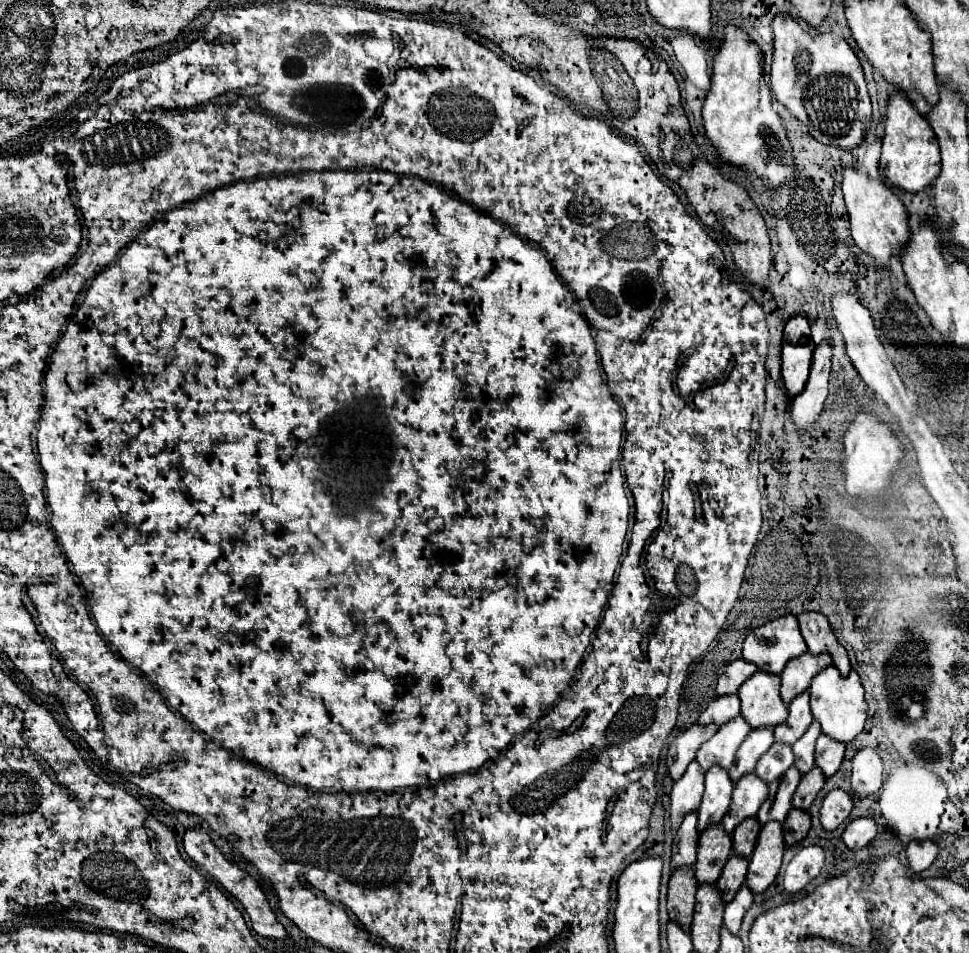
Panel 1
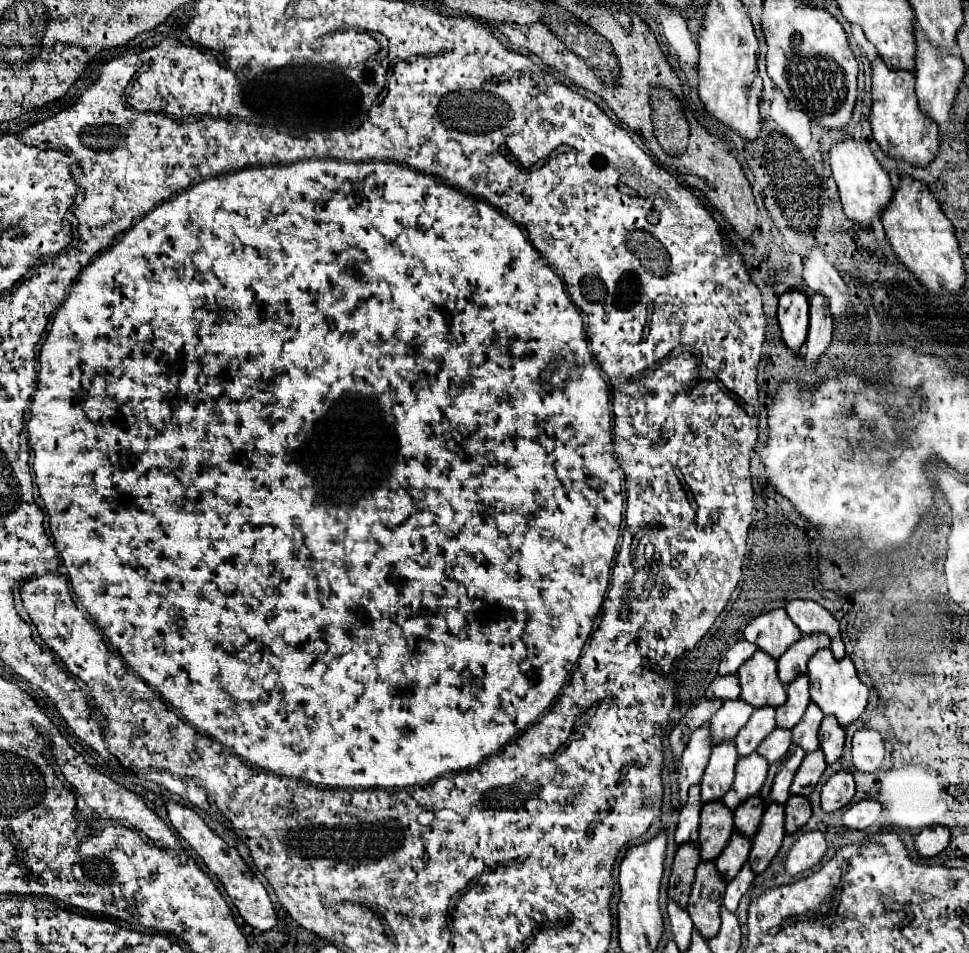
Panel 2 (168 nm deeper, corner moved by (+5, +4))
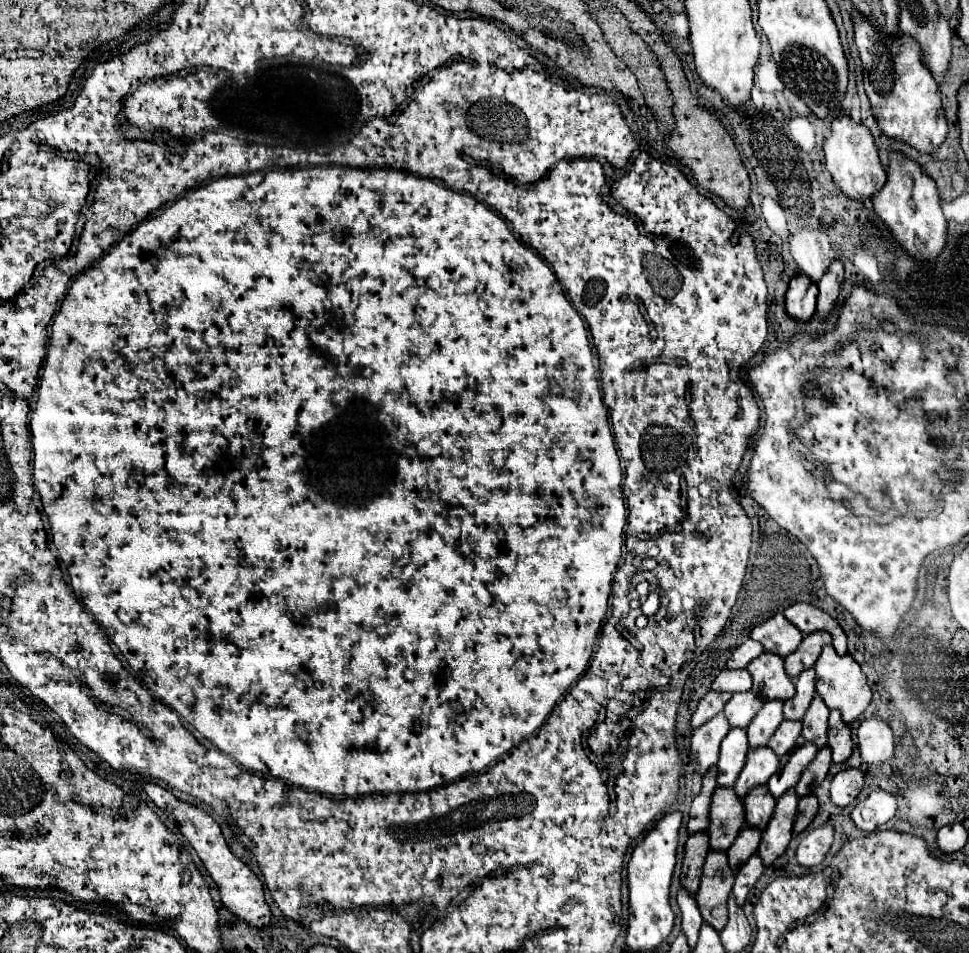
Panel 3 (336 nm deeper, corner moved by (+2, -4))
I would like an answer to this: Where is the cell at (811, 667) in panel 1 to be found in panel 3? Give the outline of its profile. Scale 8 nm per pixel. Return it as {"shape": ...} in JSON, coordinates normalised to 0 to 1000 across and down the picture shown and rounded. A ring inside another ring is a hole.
{"shape":[[[841,662],[829,668],[825,679],[810,689],[810,704],[814,710],[822,710],[827,704],[841,698],[843,689],[847,687],[847,681],[851,675],[858,675],[858,668],[853,662]]]}

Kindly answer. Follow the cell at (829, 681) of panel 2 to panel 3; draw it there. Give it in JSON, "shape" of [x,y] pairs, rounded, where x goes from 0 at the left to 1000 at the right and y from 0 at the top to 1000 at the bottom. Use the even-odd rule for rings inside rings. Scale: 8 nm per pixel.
{"shape":[[[851,677],[849,685],[845,687],[845,692],[841,696],[841,704],[843,704],[843,721],[841,721],[843,727],[849,731],[849,736],[856,744],[868,746],[872,759],[882,757],[899,738],[899,723],[895,719],[893,706],[889,704],[886,696],[876,685],[864,687],[860,677]]]}

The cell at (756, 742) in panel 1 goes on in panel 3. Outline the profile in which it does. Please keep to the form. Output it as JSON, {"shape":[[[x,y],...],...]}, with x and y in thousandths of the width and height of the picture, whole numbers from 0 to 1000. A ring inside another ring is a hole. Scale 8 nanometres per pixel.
{"shape":[[[789,736],[789,740],[771,761],[773,782],[775,784],[792,782],[792,778],[796,775],[796,769],[800,769],[806,757],[808,757],[808,736]]]}

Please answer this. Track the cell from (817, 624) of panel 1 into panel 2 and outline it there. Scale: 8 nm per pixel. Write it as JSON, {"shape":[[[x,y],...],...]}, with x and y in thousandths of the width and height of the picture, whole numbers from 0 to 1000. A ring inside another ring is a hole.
{"shape":[[[821,629],[817,633],[813,633],[811,637],[813,647],[819,652],[819,656],[830,664],[830,666],[838,666],[838,664],[852,664],[859,673],[857,681],[861,685],[863,692],[871,689],[871,675],[867,671],[867,658],[865,652],[844,633],[840,631],[828,631]]]}

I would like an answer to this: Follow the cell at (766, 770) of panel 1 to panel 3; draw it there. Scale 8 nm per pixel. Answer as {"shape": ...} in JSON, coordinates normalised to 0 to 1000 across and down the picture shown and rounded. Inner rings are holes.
{"shape":[[[810,754],[804,763],[802,763],[802,767],[798,769],[798,773],[794,775],[794,784],[806,794],[806,792],[810,792],[810,790],[814,790],[816,786],[818,786],[818,782],[820,782],[820,778],[822,778],[822,773],[827,771],[827,757],[814,757],[814,754]]]}

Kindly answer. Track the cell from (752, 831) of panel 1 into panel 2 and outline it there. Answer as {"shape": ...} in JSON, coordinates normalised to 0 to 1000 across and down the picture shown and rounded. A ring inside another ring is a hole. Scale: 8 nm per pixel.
{"shape":[[[774,836],[774,841],[768,841],[768,843],[757,851],[760,872],[766,874],[768,878],[776,880],[778,874],[782,872],[786,853],[788,853],[788,843],[786,843],[784,836]]]}

